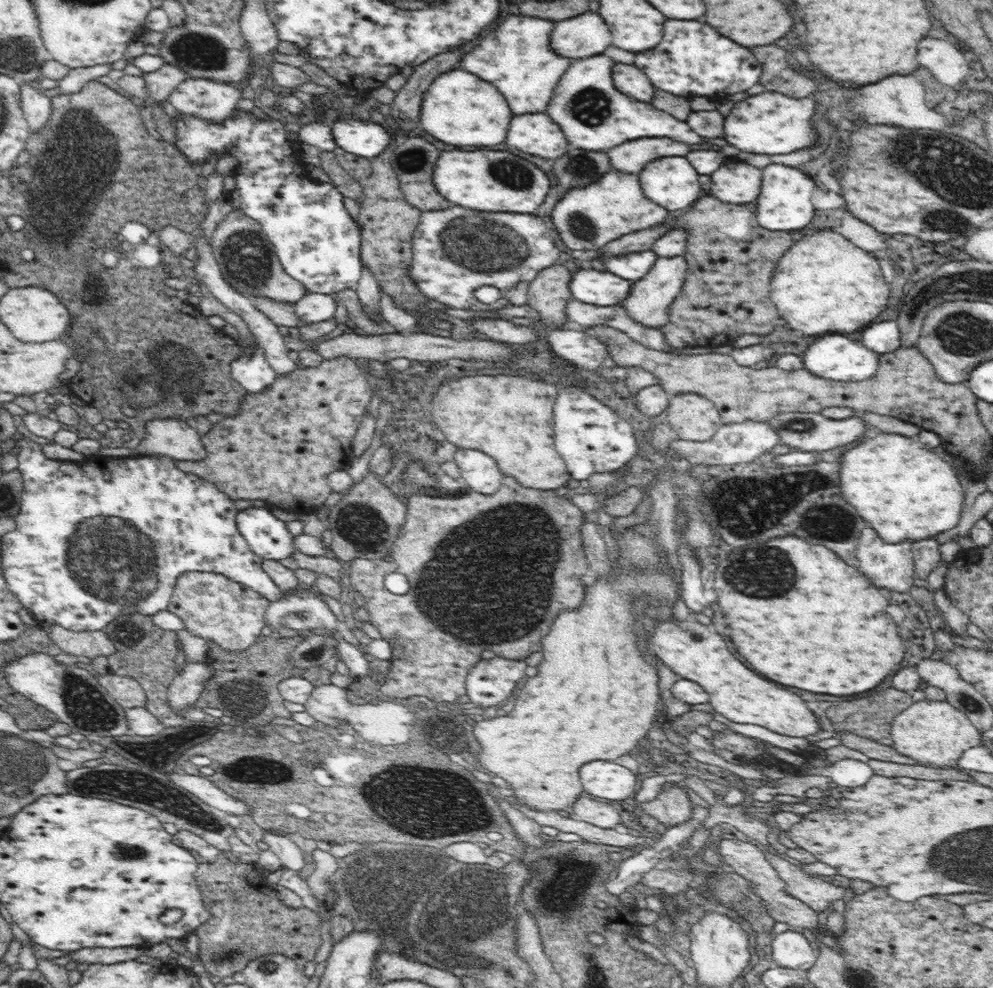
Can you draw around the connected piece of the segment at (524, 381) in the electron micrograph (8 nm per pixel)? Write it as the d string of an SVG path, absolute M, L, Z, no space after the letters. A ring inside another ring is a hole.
M476 375L476 376L465 376L460 377L457 380L444 382L441 387L437 390L437 394L432 399L432 418L436 423L436 426L442 434L446 437L446 440L460 449L472 449L479 450L488 457L491 457L499 467L499 470L506 476L511 476L520 485L526 488L557 491L560 488L565 487L571 480L571 475L568 473L565 461L560 457L558 451L555 449L554 441L554 422L553 422L553 411L558 399L558 387L554 384L545 383L541 380L530 379L522 375Z

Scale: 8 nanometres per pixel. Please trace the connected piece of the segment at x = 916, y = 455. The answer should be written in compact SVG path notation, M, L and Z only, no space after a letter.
M884 444L874 452L874 462L856 458L852 449L843 456L840 468L842 494L860 512L860 516L872 524L884 542L892 544L930 539L958 526L960 514L965 510L964 488L953 466L944 462L934 449L914 448L912 452L908 450L908 454L898 456L896 448L894 458L892 446Z

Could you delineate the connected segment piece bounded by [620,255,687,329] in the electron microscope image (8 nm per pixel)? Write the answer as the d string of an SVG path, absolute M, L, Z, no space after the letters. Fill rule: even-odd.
M683 255L672 258L657 257L648 274L634 282L630 294L620 302L620 305L626 309L626 313L636 323L658 329L668 322L669 308L680 294L680 289L683 287L686 277L687 262Z

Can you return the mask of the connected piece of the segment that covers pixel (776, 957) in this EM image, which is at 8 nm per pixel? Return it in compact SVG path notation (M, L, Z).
M786 930L772 938L773 965L789 969L811 969L816 964L816 952L799 931Z

